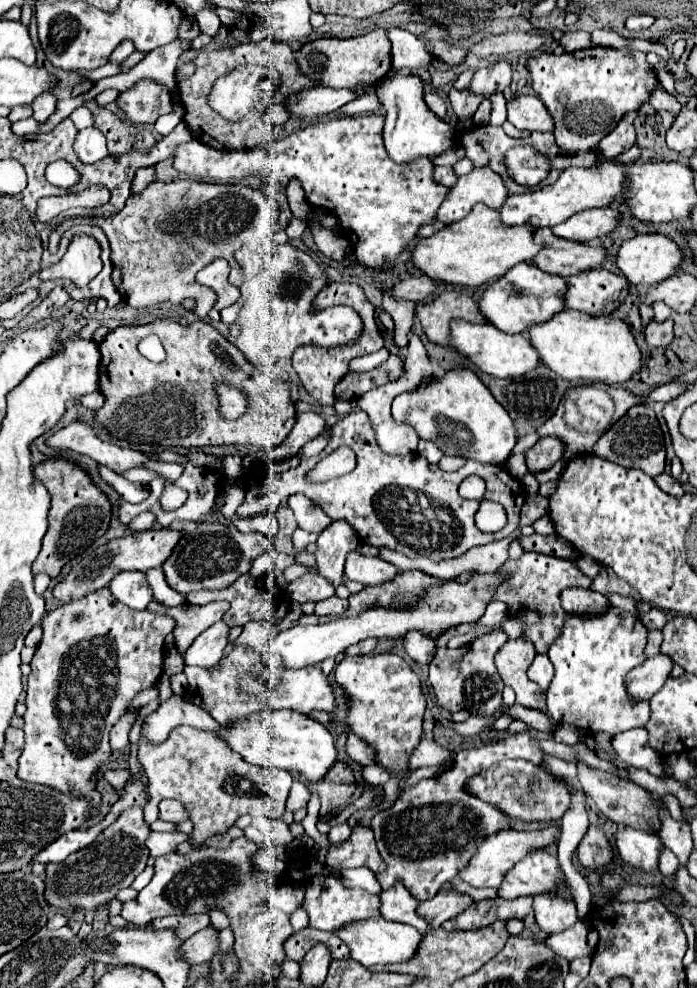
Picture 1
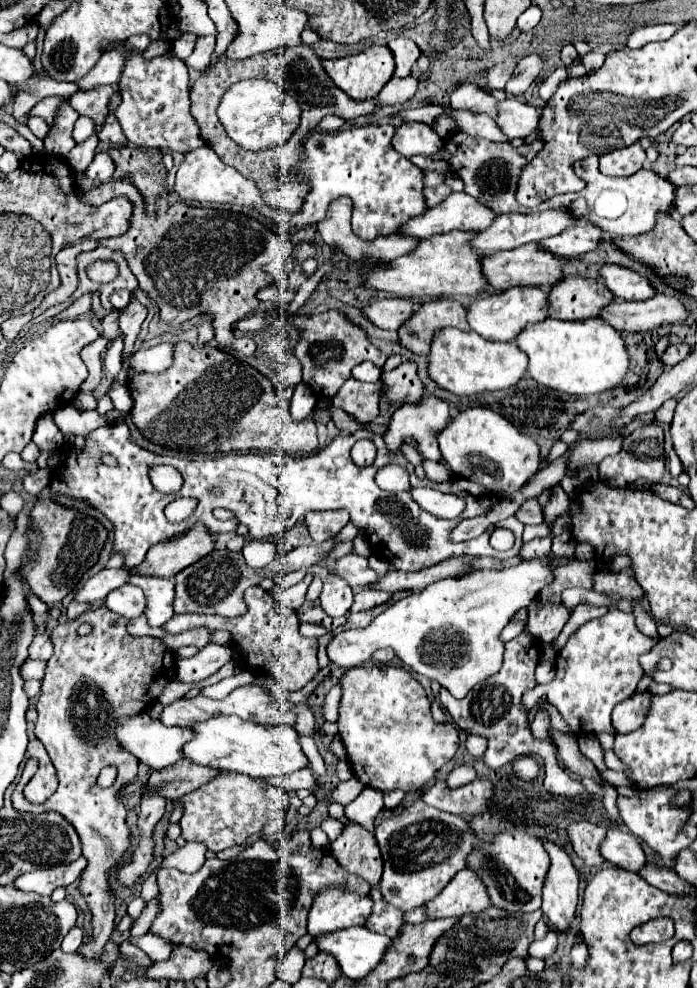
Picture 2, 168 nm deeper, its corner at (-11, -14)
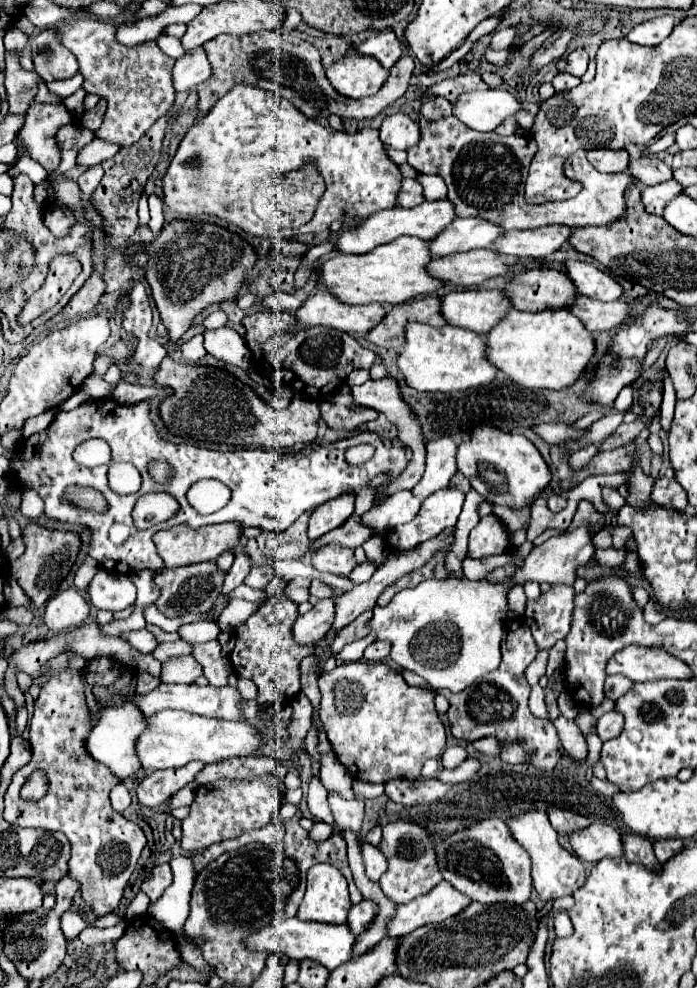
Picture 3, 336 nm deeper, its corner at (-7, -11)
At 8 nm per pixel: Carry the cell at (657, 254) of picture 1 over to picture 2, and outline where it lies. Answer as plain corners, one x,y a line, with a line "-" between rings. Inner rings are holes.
605,264
599,270
605,286
623,300
647,300
657,294
651,280
641,276
639,272
619,266
619,264

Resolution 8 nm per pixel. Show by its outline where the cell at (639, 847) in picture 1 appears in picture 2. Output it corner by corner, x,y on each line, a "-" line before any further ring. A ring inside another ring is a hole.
609,830
603,840
601,854
607,862
629,872
639,872
647,862
641,842
625,830

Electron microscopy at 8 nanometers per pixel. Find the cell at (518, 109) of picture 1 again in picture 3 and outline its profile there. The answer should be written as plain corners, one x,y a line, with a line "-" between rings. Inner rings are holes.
505,89
465,91
451,105
453,115
475,131
493,131
507,115
521,109
521,103

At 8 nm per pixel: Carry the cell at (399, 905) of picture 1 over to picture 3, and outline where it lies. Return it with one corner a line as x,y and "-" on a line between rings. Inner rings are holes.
363,899
361,903
353,905
349,909
349,915
347,915
347,925
349,925
351,933
361,935
373,923
375,915
377,915
377,905
373,901

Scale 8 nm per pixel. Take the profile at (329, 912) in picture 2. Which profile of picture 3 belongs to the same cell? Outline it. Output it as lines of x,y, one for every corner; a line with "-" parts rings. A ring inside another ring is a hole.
319,863
307,871
307,891
299,905
297,917
319,923
345,923
351,909
347,881
327,863

